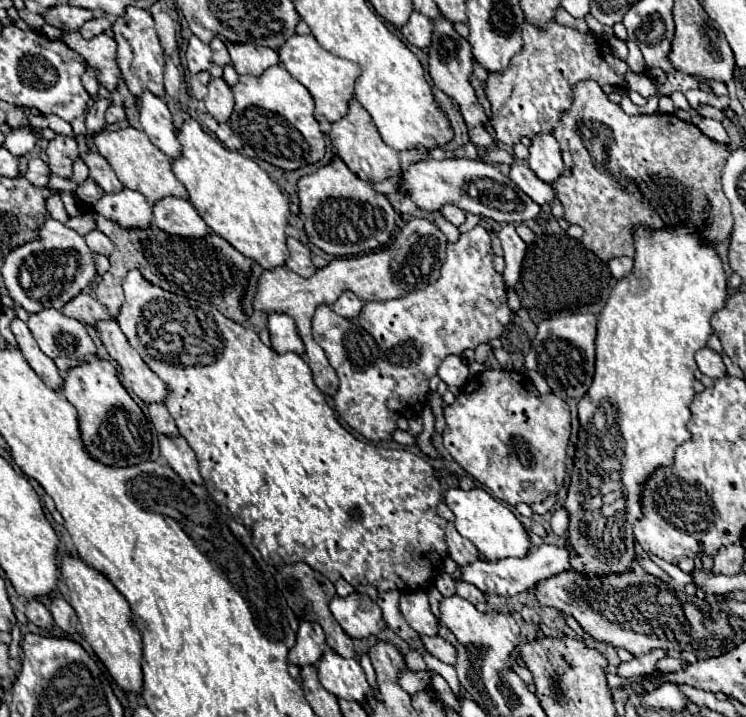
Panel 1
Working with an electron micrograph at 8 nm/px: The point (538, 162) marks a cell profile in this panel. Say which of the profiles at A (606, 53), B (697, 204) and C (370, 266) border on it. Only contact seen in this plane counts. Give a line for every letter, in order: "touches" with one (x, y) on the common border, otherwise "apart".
A: touches (540, 133)
B: touches (557, 141)
C: apart

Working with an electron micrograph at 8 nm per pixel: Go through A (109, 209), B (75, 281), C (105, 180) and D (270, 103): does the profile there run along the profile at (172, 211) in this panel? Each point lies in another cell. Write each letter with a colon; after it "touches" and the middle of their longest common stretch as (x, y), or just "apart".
A: touches (152, 215)
B: apart
C: apart
D: apart

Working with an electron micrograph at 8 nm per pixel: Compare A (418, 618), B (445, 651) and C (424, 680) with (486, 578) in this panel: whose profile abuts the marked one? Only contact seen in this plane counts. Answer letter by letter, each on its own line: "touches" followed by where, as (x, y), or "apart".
A: apart
B: apart
C: apart

